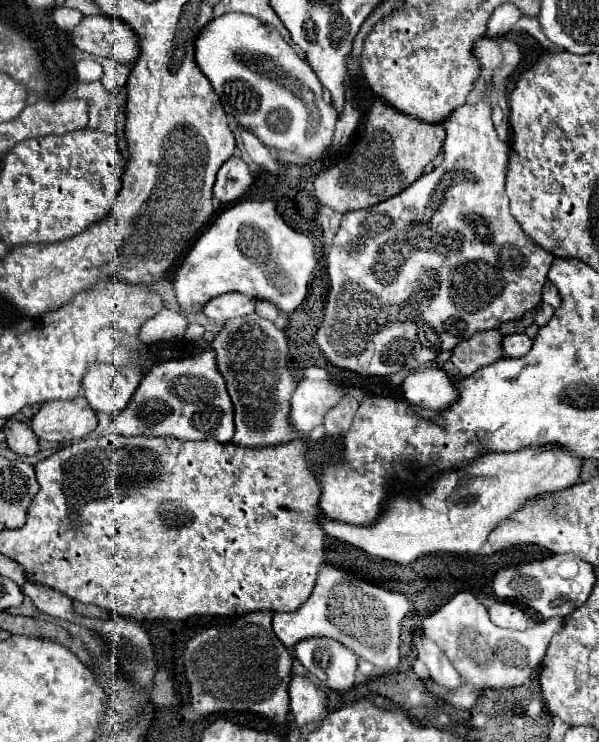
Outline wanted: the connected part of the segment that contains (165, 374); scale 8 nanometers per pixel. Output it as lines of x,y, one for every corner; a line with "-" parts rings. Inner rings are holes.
203,350
195,356
183,358
183,360
169,360
151,366
145,374
141,384
137,386
137,392
129,400
129,404
113,416
113,430
117,430
123,436
171,436
181,440
207,440
215,438
219,442
231,442
235,434
233,424
233,404
229,400
225,380
217,372
213,352

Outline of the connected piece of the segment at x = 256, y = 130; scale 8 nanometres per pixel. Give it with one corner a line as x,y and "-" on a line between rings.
237,12
213,18
201,28
195,40
195,62
219,94
225,112
231,114
245,130
253,132
263,144
267,144
267,148
313,158
331,146
337,112
333,106
325,104
321,82
309,62
299,58
273,26
265,26
255,16

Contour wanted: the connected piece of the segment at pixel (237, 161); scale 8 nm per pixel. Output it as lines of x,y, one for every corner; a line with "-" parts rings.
233,156
217,172
217,180
213,186
213,198
219,200
221,204
237,202
245,196
251,184
253,184
253,176
249,172
247,162
239,156

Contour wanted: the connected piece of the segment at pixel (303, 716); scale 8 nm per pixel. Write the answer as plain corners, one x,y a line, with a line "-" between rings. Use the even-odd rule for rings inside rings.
293,674
289,684
289,696
291,696
291,712
295,716
297,726
323,722
331,714
327,692
321,686
309,682
307,678

